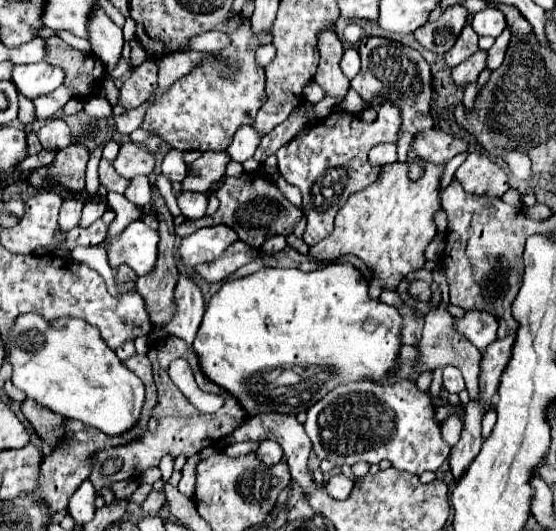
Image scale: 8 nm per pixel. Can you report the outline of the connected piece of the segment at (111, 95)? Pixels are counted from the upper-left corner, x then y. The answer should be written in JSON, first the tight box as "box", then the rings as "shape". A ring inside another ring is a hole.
{"box":[101,74,119,106],"shape":[[[105,74],[105,79],[101,82],[106,90],[106,99],[114,106],[118,104],[119,89],[115,87],[109,74]]]}

